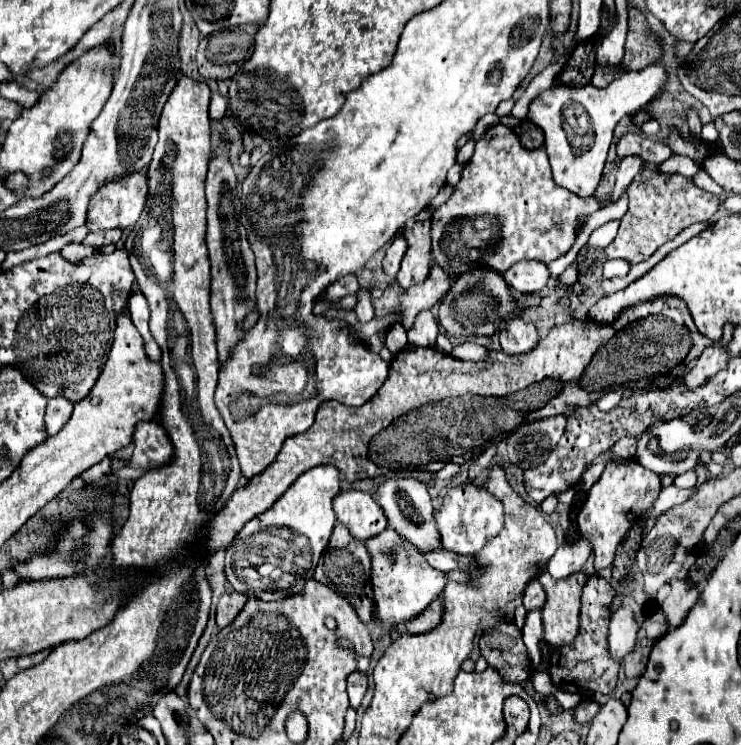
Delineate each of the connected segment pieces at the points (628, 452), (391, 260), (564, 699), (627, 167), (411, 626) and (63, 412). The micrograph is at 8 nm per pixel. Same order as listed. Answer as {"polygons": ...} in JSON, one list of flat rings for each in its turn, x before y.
{"polygons":[[[625,437,625,439,619,439,613,445,611,451,613,451,615,457,633,457,635,455,635,445,637,445,635,437]],[[403,235,395,237,393,243,391,243,391,247,387,249,385,259,383,259,383,271,385,271,389,277,395,277,395,275,397,275,405,251,407,251,407,239,405,239]],[[558,689,554,692,554,697,558,700,563,709,569,709,569,707,577,707,582,697,578,694,571,694]],[[625,157,621,163,619,163,619,169,617,169,617,175,615,175,615,185,613,185,613,191,607,195,605,203,617,203,621,199,621,195,625,193,625,189,631,185,633,177,643,171,643,169,657,169,657,165,653,163,645,163,643,159,639,157]],[[435,599,423,613,419,613,417,617,413,617,411,621,405,623,405,631,407,633,423,633,423,631,433,629,441,619,441,611,443,611,443,603,441,603,441,599]],[[57,395,53,399,49,399,47,403,47,413,45,413,45,427,47,427,47,435,55,435,59,433,59,429,67,423,67,419,71,417,73,411,73,403,67,401,65,397]]]}

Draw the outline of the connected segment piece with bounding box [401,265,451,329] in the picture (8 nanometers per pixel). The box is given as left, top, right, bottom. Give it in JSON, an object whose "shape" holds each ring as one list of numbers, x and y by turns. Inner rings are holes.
{"shape":[[437,265,431,267,431,273,425,283,411,287,405,295,401,295,401,311,403,311,403,327,409,329,415,321,415,315,421,309,431,309,451,287,451,279]]}

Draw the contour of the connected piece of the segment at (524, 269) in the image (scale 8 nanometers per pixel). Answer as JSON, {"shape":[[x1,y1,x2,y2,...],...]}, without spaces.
{"shape":[[519,261,503,273,503,279,507,281,507,285,513,291,523,293,523,295,543,289,547,285,549,277,551,275,549,275,545,263,535,263,535,261]]}

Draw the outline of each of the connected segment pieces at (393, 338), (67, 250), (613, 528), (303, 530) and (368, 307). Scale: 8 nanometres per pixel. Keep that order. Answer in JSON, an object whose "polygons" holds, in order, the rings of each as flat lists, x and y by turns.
{"polygons":[[[401,323,391,325,391,329,387,331,383,343,385,343,385,347,387,347,393,355,397,355,399,351,403,351,403,347,407,345,407,333,405,333,405,329,401,327]],[[69,243,69,245,65,245,65,247,61,249,61,257,63,257,63,259,67,257,67,261,71,261,71,263,81,261,81,259,85,259,85,257,91,255,91,253,95,253,95,249,85,247,85,245,77,245,77,243]],[[611,459,605,465,601,477,589,489,587,499,577,515,577,525,581,535,593,543,595,569,611,567,619,541,631,529,631,525,639,521,645,515,645,511,653,505,659,491,661,491,661,477,641,467,635,459]],[[319,465,309,469,307,473,303,473,277,501,271,509,267,509,265,513,261,513,259,517,255,517,251,523,247,523,247,527,243,529,243,535,255,535,261,533,269,527,287,527,289,531,307,537,309,547,311,547,311,563,309,569,303,569,303,579,307,579,315,567,315,559,319,559,319,555,323,553,333,525,335,525,335,513,331,509,331,499,339,493,339,471,331,465]],[[359,289,357,291,357,305,355,305,355,313,359,321,371,321,373,319,373,297,371,297,371,289]]]}

